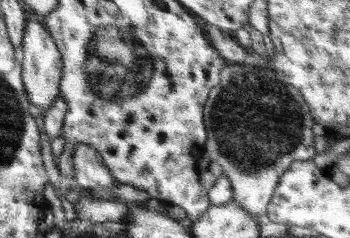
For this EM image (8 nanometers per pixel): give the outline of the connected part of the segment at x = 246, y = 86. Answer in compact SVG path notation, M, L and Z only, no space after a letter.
M244 63L226 64L219 83L210 90L204 105L203 122L207 131L205 154L222 167L222 172L232 184L232 199L246 209L258 221L266 220L268 203L280 181L280 177L296 161L314 158L315 145L312 126L314 120L308 104L298 88L282 82L270 66L254 67Z

